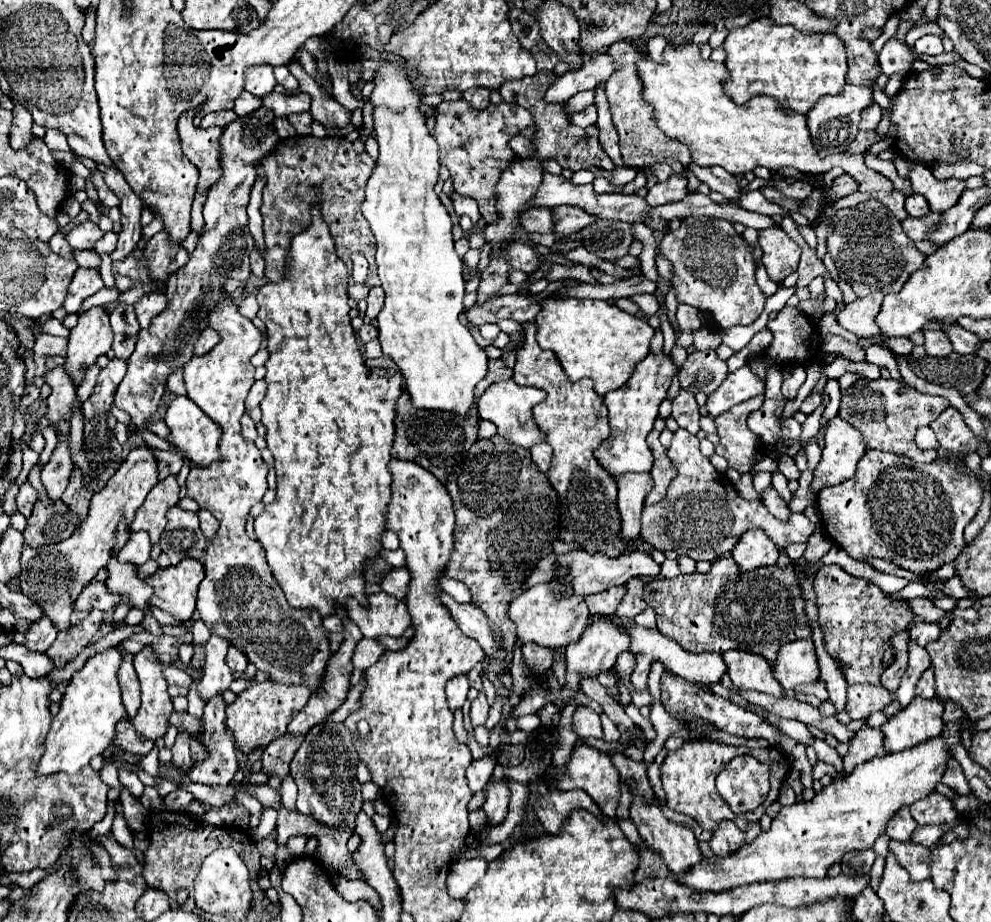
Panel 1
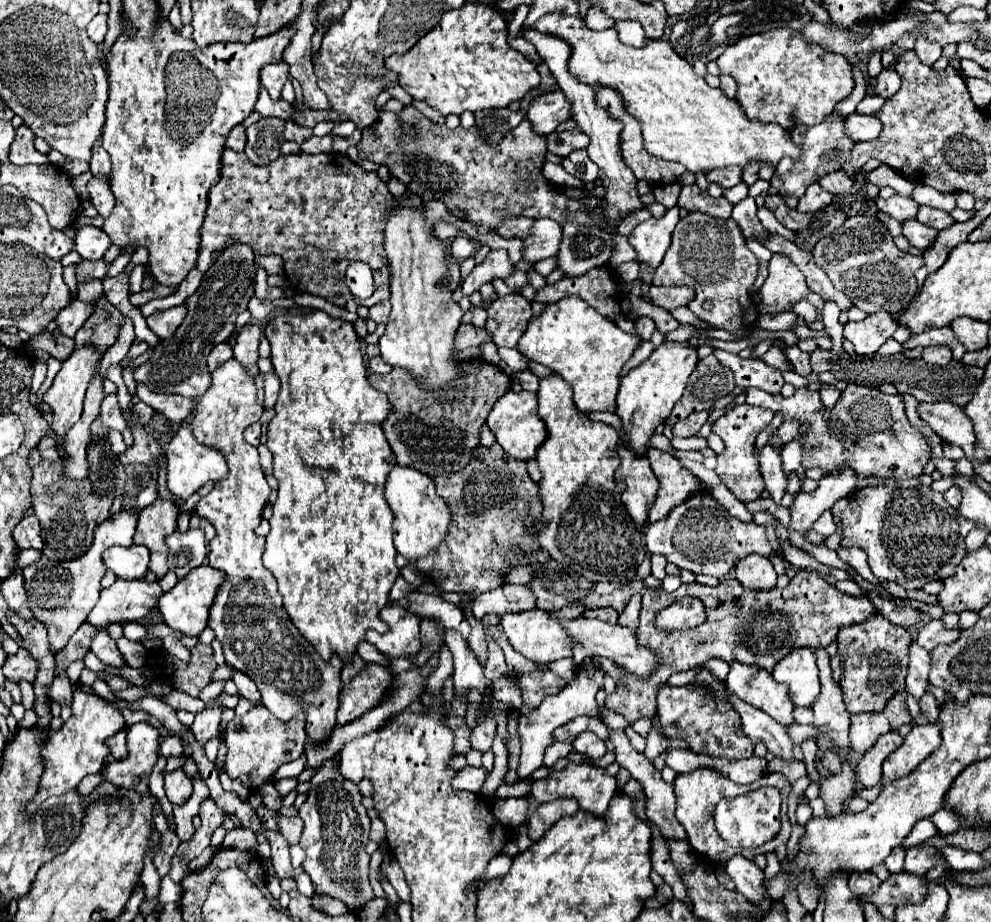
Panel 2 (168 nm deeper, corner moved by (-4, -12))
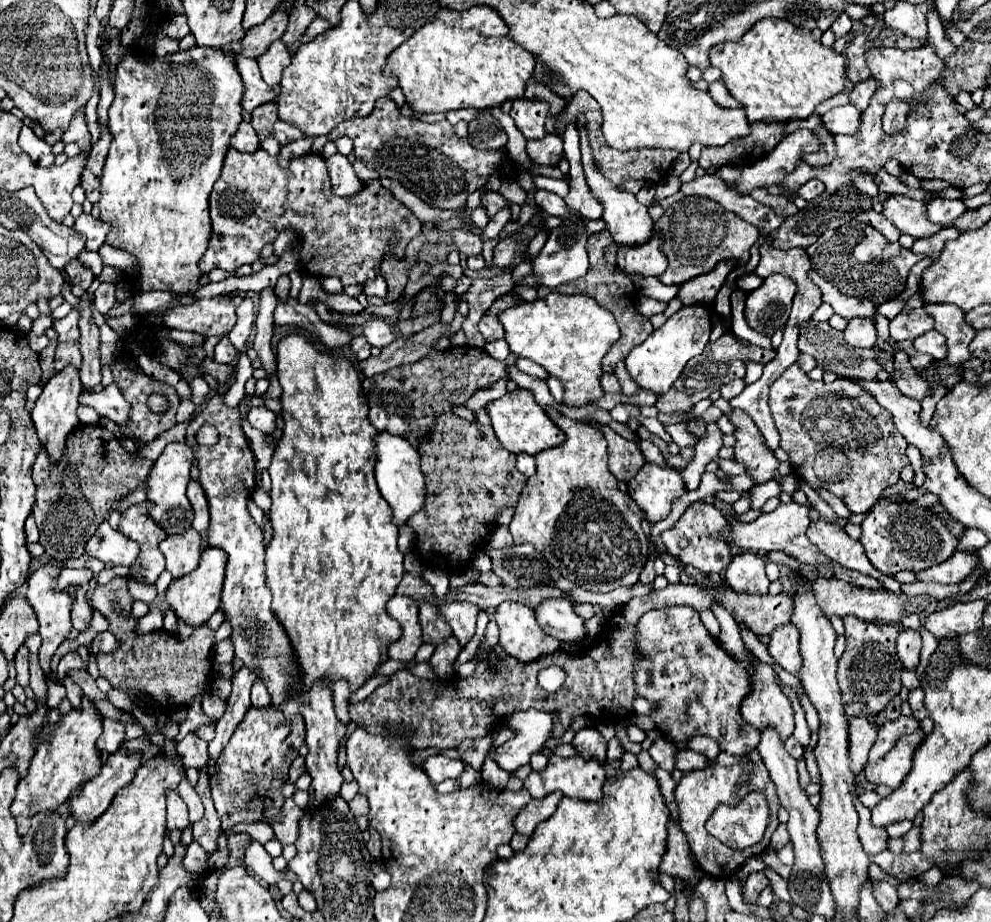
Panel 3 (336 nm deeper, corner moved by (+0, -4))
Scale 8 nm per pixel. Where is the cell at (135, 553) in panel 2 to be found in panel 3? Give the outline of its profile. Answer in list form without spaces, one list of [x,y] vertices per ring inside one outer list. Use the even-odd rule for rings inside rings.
[[[103,521],[97,527],[97,533],[87,541],[85,553],[101,559],[103,563],[131,567],[133,561],[139,557],[141,549],[135,541],[127,539],[121,531],[111,529],[111,525],[107,521]]]

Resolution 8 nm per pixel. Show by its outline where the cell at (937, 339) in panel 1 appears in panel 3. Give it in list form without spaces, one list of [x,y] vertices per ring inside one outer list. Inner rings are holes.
[[[931,331],[931,333],[925,333],[925,335],[917,337],[917,339],[915,339],[915,347],[917,347],[919,351],[931,355],[931,357],[937,359],[937,361],[939,361],[939,357],[941,357],[941,359],[947,357],[945,337],[943,337],[941,333],[937,333],[937,331]]]

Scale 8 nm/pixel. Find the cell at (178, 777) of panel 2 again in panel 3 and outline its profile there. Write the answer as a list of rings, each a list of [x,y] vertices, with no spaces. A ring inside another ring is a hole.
[[[169,789],[167,793],[167,827],[169,829],[185,829],[189,823],[187,819],[187,805],[177,793],[177,789]]]

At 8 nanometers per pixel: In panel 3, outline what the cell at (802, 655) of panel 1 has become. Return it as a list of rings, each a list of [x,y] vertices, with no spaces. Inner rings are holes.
[[[781,625],[771,633],[771,641],[767,645],[769,655],[777,665],[781,665],[787,673],[797,675],[801,671],[801,653],[799,653],[799,631],[795,625]]]

